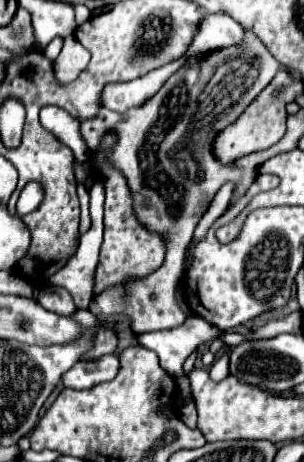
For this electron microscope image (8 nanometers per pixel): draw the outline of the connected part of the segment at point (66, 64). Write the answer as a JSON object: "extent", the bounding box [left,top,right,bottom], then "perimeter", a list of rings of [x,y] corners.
{"extent":[54,35,90,85],"perimeter":[[[74,35],[64,38],[63,47],[54,61],[56,83],[68,85],[72,83],[88,65],[90,53],[77,41]]]}

